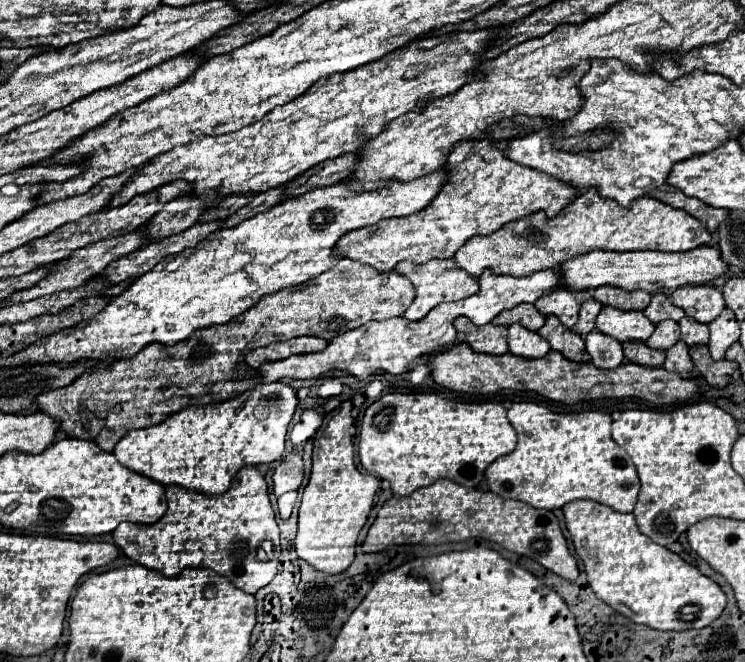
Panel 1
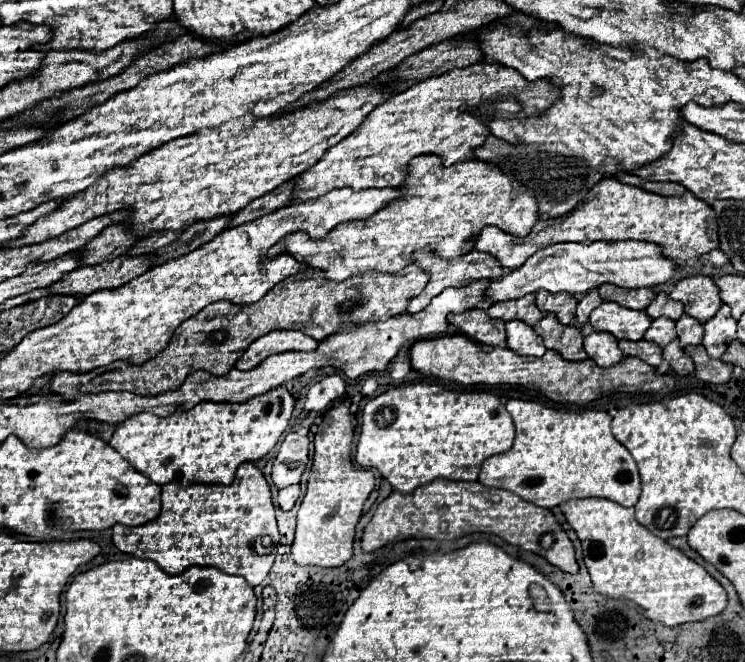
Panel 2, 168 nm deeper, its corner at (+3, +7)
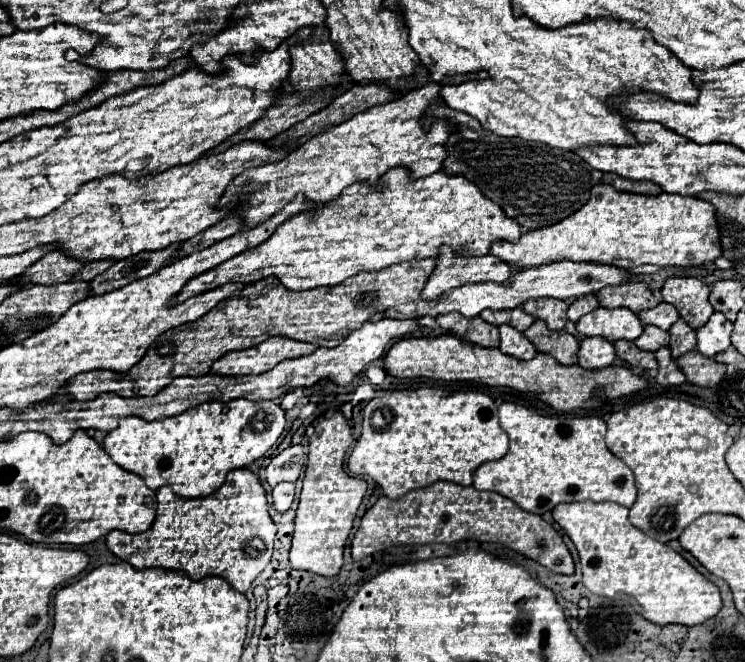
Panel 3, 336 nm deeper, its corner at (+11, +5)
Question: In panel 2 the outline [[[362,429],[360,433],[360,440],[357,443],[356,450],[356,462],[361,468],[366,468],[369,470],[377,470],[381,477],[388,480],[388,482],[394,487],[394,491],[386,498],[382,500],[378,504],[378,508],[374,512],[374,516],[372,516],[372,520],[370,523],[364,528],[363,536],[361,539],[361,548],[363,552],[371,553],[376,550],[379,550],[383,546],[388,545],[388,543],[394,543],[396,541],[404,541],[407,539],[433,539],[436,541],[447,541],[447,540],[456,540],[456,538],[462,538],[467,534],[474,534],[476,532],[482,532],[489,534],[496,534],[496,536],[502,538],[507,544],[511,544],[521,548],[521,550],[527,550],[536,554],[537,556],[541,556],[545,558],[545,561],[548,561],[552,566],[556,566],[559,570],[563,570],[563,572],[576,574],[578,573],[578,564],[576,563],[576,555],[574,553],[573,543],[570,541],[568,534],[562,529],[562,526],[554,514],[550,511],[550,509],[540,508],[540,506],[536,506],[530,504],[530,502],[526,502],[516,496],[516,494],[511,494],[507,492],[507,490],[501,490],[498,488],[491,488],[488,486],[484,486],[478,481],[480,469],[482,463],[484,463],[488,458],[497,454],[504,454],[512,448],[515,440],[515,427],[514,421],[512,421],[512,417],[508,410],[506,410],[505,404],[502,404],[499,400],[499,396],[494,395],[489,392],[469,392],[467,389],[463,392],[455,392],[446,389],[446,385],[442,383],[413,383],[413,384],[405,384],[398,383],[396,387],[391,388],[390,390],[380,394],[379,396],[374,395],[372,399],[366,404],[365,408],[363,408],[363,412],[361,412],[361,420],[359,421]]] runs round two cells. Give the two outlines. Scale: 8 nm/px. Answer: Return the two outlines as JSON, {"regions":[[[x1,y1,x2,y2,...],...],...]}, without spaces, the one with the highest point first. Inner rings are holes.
{"regions":[[[398,383,396,384,396,387,391,388,379,396,374,395,374,397,369,400,365,408,363,408,363,412,361,412,361,420,359,423,362,429,359,435,360,440,357,443,358,446,355,455,357,464,364,469,377,470,381,477,388,480,394,487,394,491,398,491,402,494,409,494,418,488,418,486,429,484,429,482,436,481,437,478,467,482,478,481,482,463,491,456,508,452,508,450,512,448,512,445,514,445,515,440,514,421,512,421,512,417,510,417,508,410,506,410,505,404,500,402,499,396,486,391,469,392,467,389,463,392,450,391,449,389,446,389,446,385,442,383]],[[437,478,418,486,409,494,393,491,382,500,364,528,361,539,363,552,371,553,388,543,407,539,456,540,467,534,496,534,511,544,545,558,563,572,578,573,573,543,550,509,540,508,511,494,507,490,484,486,479,481,455,481]]]}

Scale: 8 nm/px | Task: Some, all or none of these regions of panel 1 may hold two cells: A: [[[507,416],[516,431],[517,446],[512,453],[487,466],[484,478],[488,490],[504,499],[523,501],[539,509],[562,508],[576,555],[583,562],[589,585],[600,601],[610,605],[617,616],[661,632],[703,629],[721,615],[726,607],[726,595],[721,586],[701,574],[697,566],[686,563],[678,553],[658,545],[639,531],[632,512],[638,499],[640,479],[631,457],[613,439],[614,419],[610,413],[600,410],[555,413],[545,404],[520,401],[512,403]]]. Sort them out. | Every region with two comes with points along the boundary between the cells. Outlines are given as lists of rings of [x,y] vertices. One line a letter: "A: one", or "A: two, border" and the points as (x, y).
A: two, border (561, 507), (570, 500), (590, 499), (606, 504), (619, 512), (631, 513)

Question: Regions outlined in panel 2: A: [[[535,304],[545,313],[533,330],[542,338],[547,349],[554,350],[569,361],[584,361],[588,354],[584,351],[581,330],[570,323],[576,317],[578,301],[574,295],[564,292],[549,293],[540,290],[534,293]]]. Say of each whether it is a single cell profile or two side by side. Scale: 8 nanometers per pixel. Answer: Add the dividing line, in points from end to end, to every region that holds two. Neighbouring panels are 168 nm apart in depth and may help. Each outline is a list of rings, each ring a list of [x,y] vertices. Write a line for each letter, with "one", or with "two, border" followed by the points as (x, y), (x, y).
A: two, border (545, 313), (550, 312), (561, 323), (569, 325)

